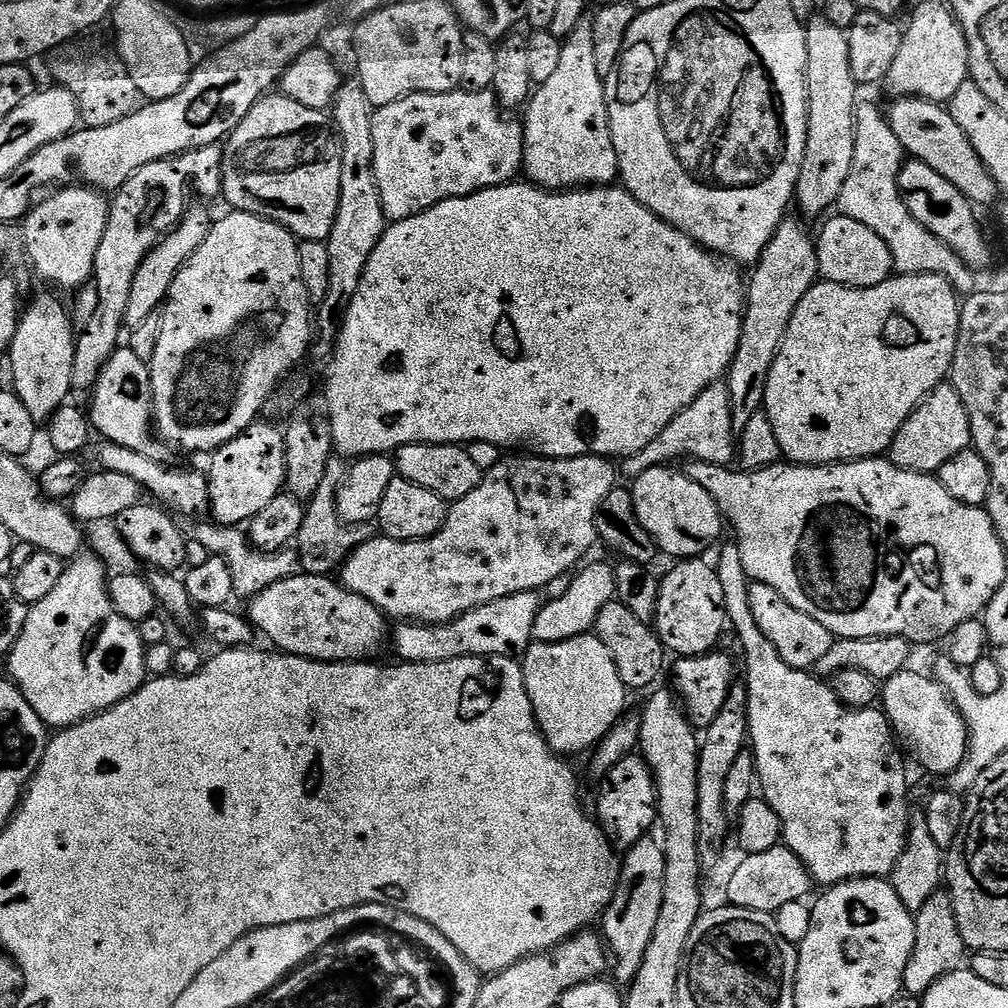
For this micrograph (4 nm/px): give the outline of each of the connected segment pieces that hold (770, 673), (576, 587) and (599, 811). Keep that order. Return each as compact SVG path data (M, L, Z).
M728 542L724 549L719 549L720 557L714 560L714 567L718 574L718 582L722 582L722 598L724 599L724 609L728 615L727 623L736 631L736 636L740 639L740 644L744 647L744 668L742 664L742 676L746 681L748 689L748 738L750 741L750 751L756 757L756 779L758 788L763 799L768 801L769 806L778 814L780 819L780 831L783 843L802 861L808 868L808 873L812 876L817 885L831 886L833 884L844 884L847 880L874 880L877 878L891 877L894 866L898 866L898 858L906 850L906 838L908 837L908 822L910 811L908 812L908 791L910 785L908 775L904 769L906 763L905 753L902 751L897 741L897 736L893 732L892 724L879 707L870 708L847 708L843 702L834 694L831 683L825 682L821 677L811 671L802 668L792 668L786 662L782 662L782 654L774 650L774 642L758 630L758 622L754 622L754 614L750 614L750 594L748 593L749 579L746 574L746 566L742 566L742 554L738 550L735 542Z
M594 562L583 565L574 575L564 594L541 607L532 627L532 639L539 644L553 644L570 638L587 635L595 627L602 606L615 599L615 569L610 563Z
M633 754L622 758L618 766L614 766L605 776L599 777L600 789L596 792L596 809L594 815L600 827L608 835L613 849L627 850L633 848L640 840L649 835L648 832L658 824L656 810L656 783L652 777L650 766L643 756Z

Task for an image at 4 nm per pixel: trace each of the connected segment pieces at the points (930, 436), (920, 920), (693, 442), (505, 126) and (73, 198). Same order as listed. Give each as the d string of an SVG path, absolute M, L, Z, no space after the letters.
M945 382L935 388L897 430L890 449L890 459L907 472L936 474L942 466L946 466L946 462L950 462L950 458L954 458L954 454L962 454L972 447L972 431L966 406L962 406L962 398L958 398L951 383Z
M947 891L935 892L922 906L922 910L914 914L916 933L914 934L914 950L910 954L910 962L906 962L903 991L909 997L920 998L946 974L957 971L966 955L964 939L956 925L954 906Z
M717 382L702 390L702 394L698 394L698 398L694 398L694 402L690 402L690 406L682 410L682 414L675 416L670 426L666 426L666 430L662 430L662 434L658 434L658 438L650 442L650 446L646 446L633 456L623 457L622 476L623 479L625 476L625 481L631 482L638 479L646 470L672 462L668 460L680 460L679 462L701 460L728 466L733 463L737 452L738 440L732 430L728 385Z
M419 92L413 96L402 98L390 106L382 106L372 113L372 137L374 138L374 178L380 191L380 201L385 217L395 222L411 216L422 214L433 208L435 204L446 202L450 198L469 196L487 188L497 188L499 184L511 184L521 175L524 166L524 126L519 119L511 120L496 102L495 92Z
M79 186L61 188L48 195L22 221L28 260L46 283L60 288L80 288L93 279L94 254L108 221L109 201L97 189Z

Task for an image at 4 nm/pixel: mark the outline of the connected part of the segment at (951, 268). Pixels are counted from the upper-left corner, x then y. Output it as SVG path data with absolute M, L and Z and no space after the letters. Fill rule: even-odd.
M861 99L856 106L856 137L854 138L854 162L850 166L850 178L842 186L838 201L841 216L854 218L862 226L870 226L886 246L890 246L893 269L901 276L921 276L934 274L949 280L961 297L967 298L977 291L977 273L958 259L944 243L926 226L922 226L906 210L902 194L898 190L898 174L906 163L906 153L898 134L888 125L887 115L876 104Z

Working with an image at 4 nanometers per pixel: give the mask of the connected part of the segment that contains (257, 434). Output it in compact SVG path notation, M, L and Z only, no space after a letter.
M257 422L211 453L206 467L211 519L225 526L244 526L285 487L284 433L272 424Z

